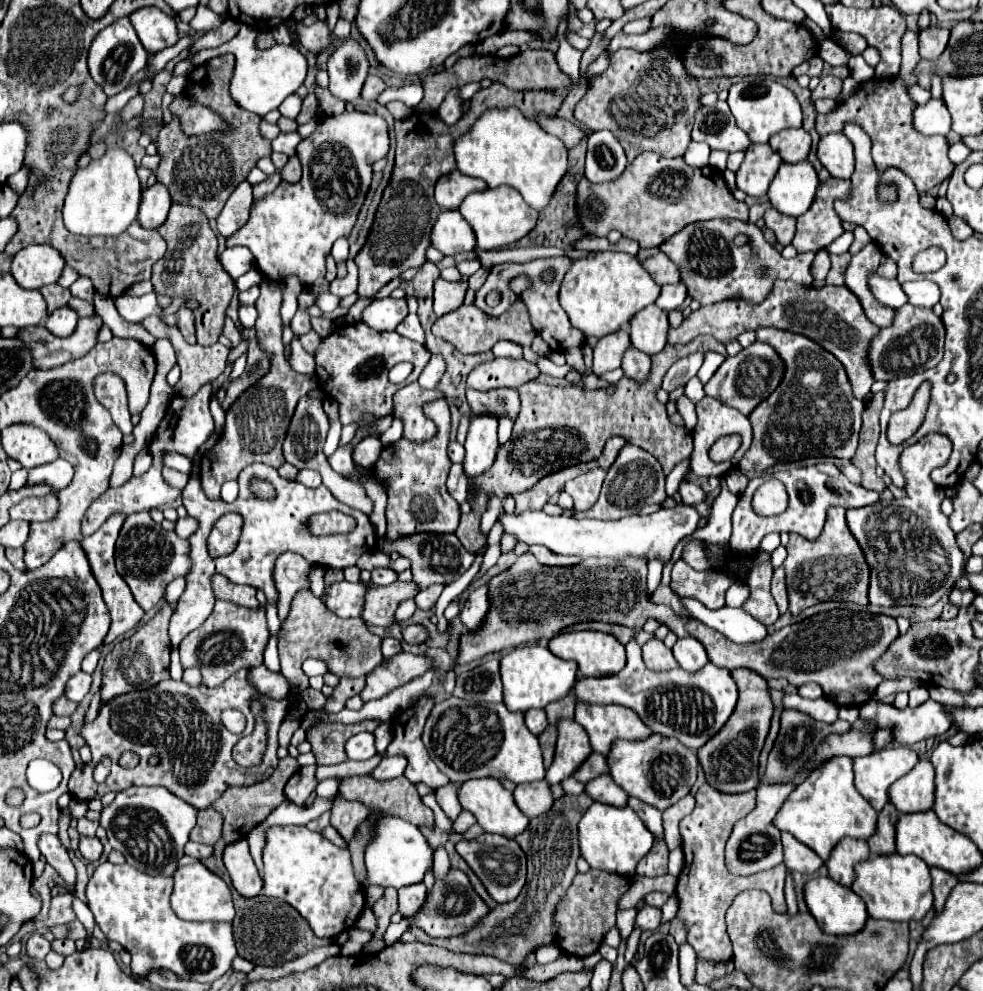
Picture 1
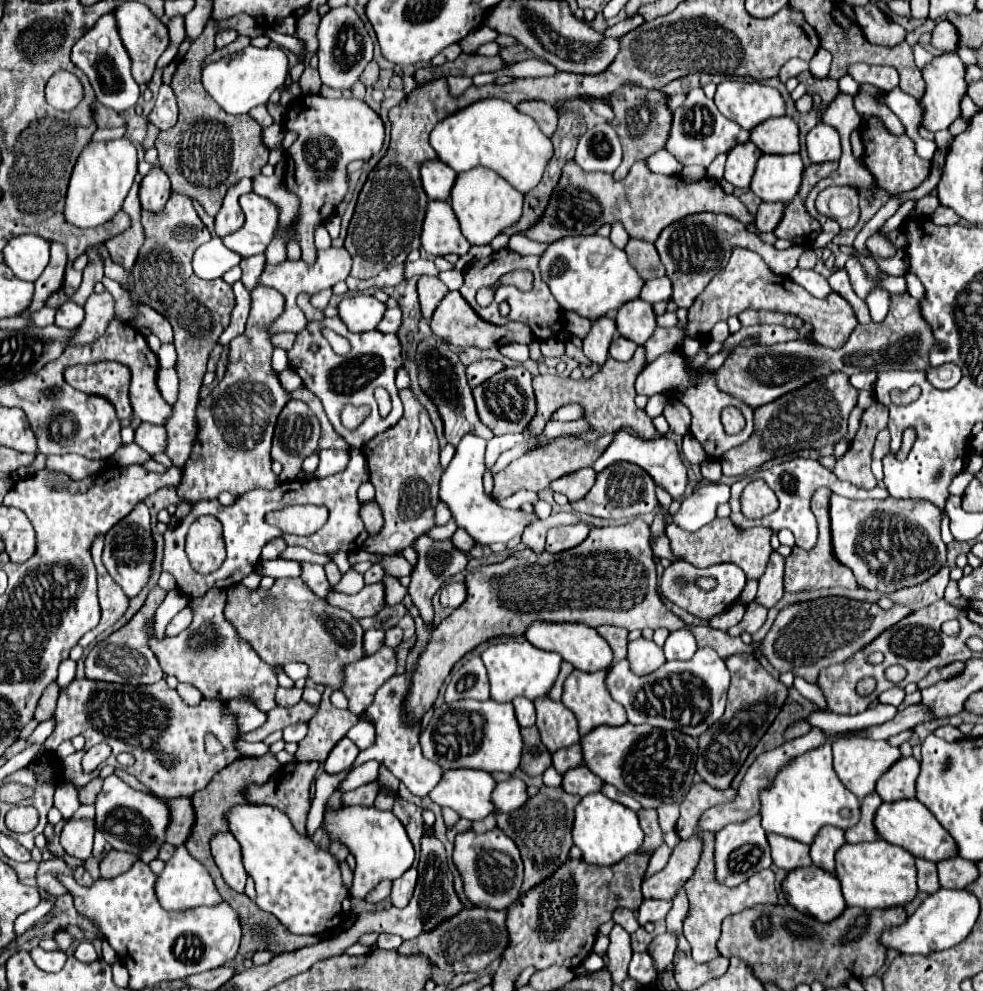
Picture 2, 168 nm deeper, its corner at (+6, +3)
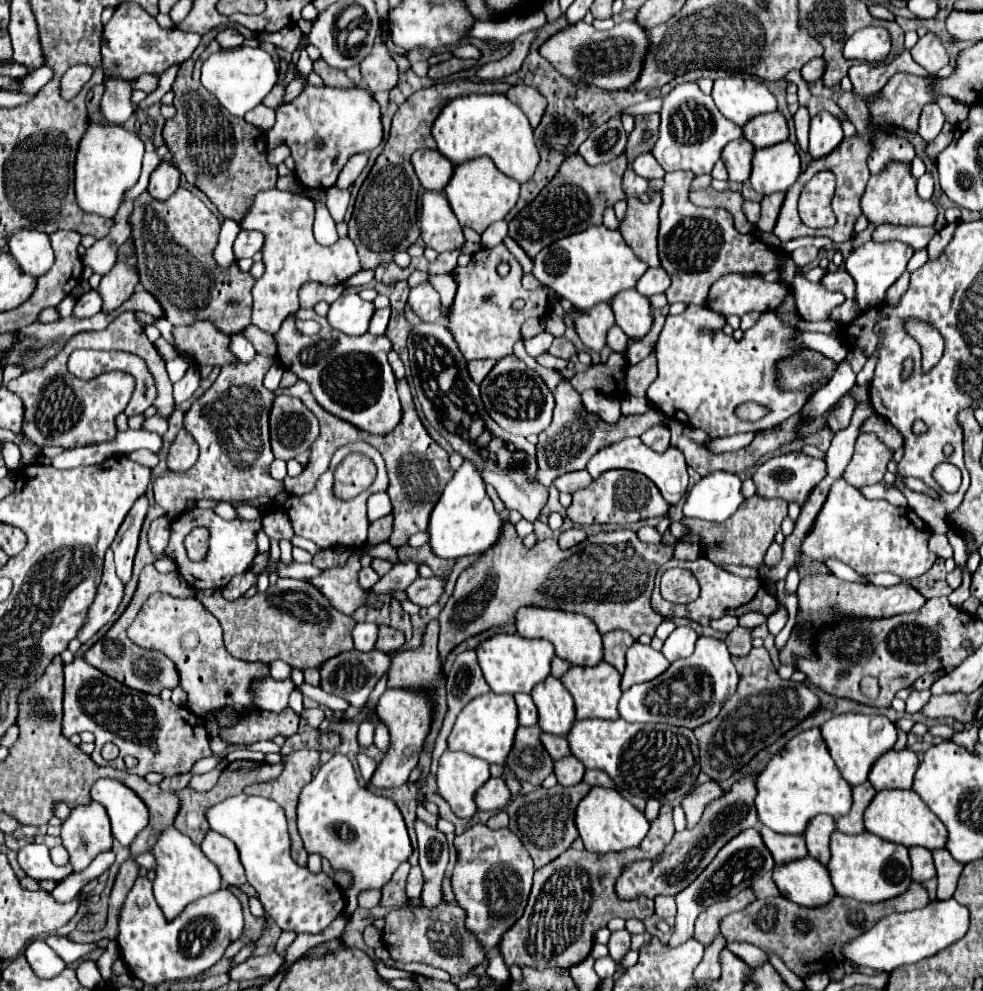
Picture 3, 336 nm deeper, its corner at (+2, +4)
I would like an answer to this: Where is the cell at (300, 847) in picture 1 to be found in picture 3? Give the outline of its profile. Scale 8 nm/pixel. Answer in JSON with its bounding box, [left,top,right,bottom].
[206,793,346,933]

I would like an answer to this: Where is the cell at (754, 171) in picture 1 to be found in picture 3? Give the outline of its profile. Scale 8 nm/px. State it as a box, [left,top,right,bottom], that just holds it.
[722,139,754,181]

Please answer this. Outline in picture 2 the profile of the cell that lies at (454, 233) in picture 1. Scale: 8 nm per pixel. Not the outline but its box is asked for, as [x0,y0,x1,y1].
[422,200,470,256]

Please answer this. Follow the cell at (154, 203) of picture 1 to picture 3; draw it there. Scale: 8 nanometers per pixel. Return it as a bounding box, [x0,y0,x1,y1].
[148,163,180,201]

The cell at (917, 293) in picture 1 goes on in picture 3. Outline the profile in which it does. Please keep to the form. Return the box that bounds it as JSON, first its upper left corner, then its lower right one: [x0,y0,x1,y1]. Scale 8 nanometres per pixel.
[844,241,914,311]

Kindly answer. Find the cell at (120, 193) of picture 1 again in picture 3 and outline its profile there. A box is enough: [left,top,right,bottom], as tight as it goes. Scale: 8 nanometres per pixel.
[76,125,144,217]

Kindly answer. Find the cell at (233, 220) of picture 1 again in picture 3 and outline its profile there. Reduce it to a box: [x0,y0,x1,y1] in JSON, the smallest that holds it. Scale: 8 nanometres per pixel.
[238,189,360,335]

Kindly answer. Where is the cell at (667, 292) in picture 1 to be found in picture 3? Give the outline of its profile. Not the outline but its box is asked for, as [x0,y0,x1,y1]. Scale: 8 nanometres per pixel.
[636,267,670,297]

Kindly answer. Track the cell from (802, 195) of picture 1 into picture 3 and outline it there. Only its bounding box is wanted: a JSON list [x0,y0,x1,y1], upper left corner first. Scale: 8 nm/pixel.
[750,141,800,195]

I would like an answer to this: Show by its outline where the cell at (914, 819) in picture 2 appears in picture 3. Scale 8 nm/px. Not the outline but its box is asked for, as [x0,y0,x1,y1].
[864,789,946,851]

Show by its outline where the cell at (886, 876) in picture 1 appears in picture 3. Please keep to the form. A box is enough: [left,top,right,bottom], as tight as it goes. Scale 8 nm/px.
[828,831,912,903]

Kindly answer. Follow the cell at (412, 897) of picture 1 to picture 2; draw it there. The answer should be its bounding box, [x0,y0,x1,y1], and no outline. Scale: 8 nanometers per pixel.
[390,868,418,908]

